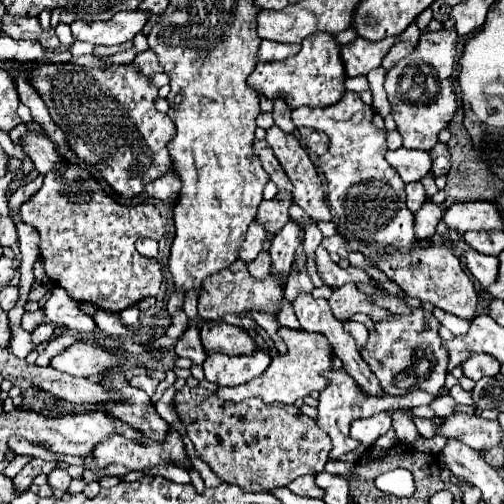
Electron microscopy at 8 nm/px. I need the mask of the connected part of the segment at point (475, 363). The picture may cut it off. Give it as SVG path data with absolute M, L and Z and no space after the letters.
M486 353L468 357L460 367L462 367L464 375L472 381L478 381L482 377L494 377L500 371L500 363L494 361L494 357L486 355Z

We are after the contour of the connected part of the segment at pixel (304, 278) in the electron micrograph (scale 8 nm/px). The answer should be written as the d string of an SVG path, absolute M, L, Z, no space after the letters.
M300 245L296 249L296 259L291 267L284 296L293 304L298 295L312 293L312 291L314 291L314 285L312 285L310 275L306 273L306 255L304 255L304 249Z

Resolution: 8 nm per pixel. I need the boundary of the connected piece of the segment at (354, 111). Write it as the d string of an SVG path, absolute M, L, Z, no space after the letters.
M346 91L346 95L330 107L298 107L292 111L292 121L296 128L308 127L326 133L330 137L328 153L320 157L322 173L326 175L328 183L328 203L336 215L338 229L352 241L360 243L376 243L380 247L388 247L394 251L408 251L416 245L414 235L414 215L406 207L406 183L398 177L396 169L386 161L386 131L378 129L372 123L374 109L370 105L364 105L360 95L354 91Z

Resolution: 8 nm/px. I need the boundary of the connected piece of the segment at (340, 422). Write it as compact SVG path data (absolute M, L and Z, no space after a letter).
M328 371L326 377L330 379L330 385L320 393L320 405L318 405L318 417L316 417L316 425L322 427L330 439L332 439L332 449L330 449L330 461L354 451L358 447L358 441L354 441L350 437L350 425L352 421L360 419L360 417L372 417L374 413L386 411L386 409L410 409L410 407L418 407L418 405L430 405L434 395L424 393L424 391L414 391L412 395L402 395L402 397L390 397L390 395L382 395L380 401L368 401L366 395L358 393L358 385L354 385L354 379L346 373L346 371Z

